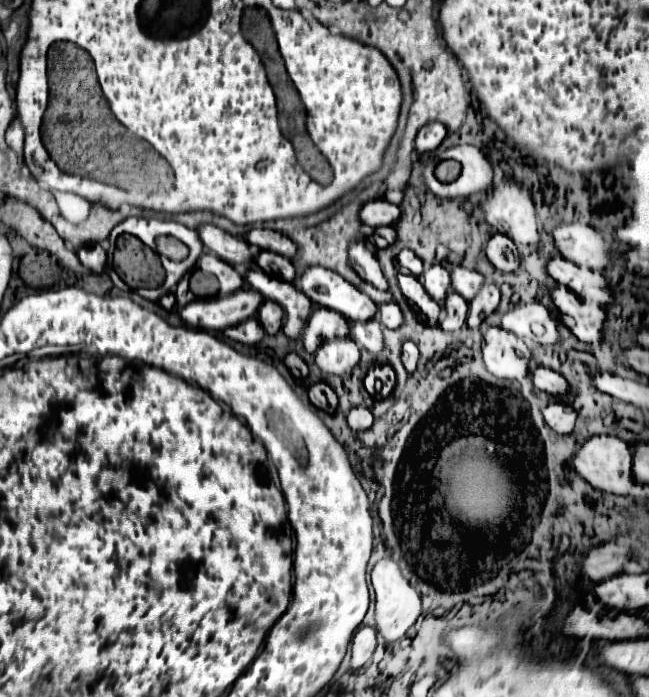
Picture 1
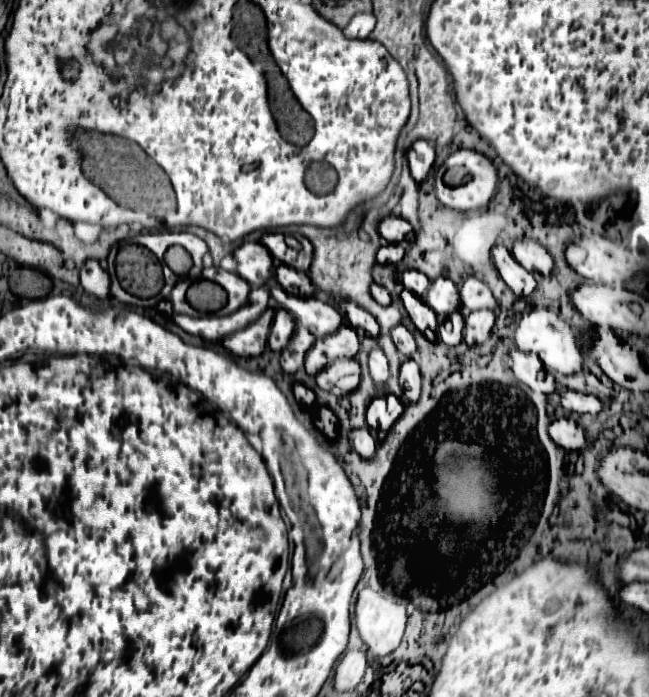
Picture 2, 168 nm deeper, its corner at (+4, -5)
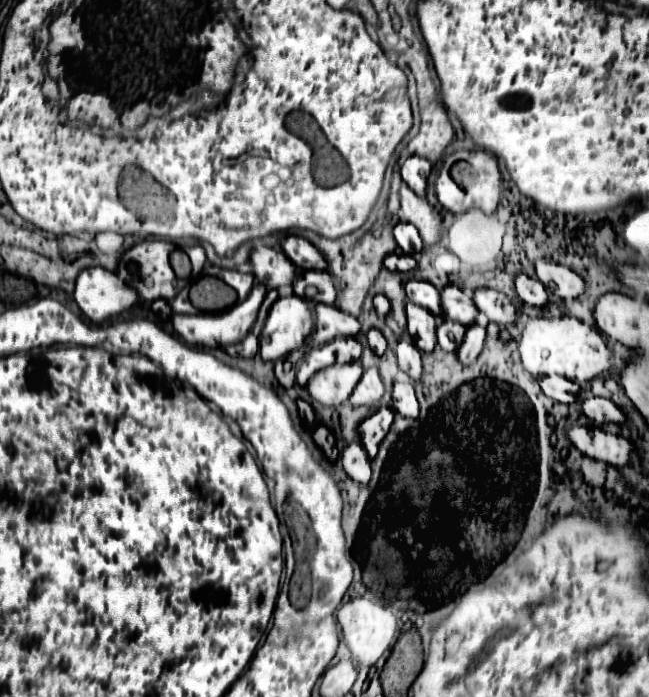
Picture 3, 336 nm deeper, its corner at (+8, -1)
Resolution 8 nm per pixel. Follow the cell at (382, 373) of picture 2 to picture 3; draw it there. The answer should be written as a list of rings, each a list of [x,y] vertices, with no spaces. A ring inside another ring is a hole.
[[[368,367],[368,369],[364,369],[364,375],[362,375],[360,383],[356,385],[354,393],[350,395],[350,403],[374,407],[380,401],[382,393],[384,393],[384,385],[382,385],[378,367]]]

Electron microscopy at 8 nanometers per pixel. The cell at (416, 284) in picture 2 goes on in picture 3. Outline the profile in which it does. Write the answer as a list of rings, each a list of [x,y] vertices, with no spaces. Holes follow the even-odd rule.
[[[412,279],[412,281],[408,281],[404,285],[404,289],[406,289],[406,295],[408,295],[408,299],[412,303],[428,309],[434,315],[440,313],[440,293],[438,293],[438,289],[432,283]]]

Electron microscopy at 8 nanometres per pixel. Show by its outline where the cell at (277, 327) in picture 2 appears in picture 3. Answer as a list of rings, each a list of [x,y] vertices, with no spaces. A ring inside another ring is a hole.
[[[296,295],[280,297],[266,319],[260,335],[260,355],[264,361],[284,359],[286,353],[298,349],[312,331],[312,313],[306,299]]]

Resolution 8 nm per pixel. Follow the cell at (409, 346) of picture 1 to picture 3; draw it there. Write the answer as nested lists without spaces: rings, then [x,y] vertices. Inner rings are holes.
[[[396,381],[392,393],[392,407],[404,417],[418,417],[418,399],[410,381]]]

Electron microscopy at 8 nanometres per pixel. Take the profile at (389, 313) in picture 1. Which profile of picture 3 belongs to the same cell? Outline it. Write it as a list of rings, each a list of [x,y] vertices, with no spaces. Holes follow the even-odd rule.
[[[406,339],[398,341],[396,347],[396,355],[398,355],[398,365],[412,377],[412,379],[420,379],[422,373],[422,361],[420,361],[420,351],[414,343],[408,343]]]

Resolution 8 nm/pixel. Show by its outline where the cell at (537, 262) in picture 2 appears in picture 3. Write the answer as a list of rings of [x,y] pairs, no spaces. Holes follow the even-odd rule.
[[[538,259],[534,261],[534,271],[545,287],[562,299],[574,299],[584,293],[584,281],[564,265],[548,259]]]

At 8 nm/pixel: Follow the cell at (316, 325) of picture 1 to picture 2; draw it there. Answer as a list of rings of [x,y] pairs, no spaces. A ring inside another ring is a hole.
[[[342,325],[336,333],[316,341],[316,345],[306,355],[304,369],[308,375],[316,375],[334,359],[340,359],[340,357],[352,359],[358,355],[358,351],[360,351],[360,341],[356,331],[348,325]]]

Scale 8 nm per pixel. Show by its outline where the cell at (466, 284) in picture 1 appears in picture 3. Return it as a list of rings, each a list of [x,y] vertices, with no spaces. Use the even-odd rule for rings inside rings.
[[[476,289],[474,291],[474,305],[478,307],[480,313],[488,317],[488,321],[510,325],[516,321],[516,309],[510,303],[510,299],[494,289]]]

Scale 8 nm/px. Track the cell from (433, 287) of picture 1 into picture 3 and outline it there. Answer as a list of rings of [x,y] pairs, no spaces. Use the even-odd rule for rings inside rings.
[[[446,285],[440,289],[442,311],[448,319],[454,319],[462,325],[472,325],[478,317],[478,309],[470,295],[460,291],[456,285]]]

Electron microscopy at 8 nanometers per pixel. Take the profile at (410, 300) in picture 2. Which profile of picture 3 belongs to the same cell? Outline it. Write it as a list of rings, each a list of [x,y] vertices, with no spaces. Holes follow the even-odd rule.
[[[414,303],[406,305],[408,313],[408,333],[414,337],[414,343],[422,351],[432,351],[436,347],[436,323],[434,315],[428,309],[418,307]]]

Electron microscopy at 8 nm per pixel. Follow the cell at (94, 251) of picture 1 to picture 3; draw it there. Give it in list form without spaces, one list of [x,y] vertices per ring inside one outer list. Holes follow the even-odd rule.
[[[88,267],[78,275],[74,299],[82,313],[96,323],[120,315],[138,303],[136,291],[126,287],[116,273],[104,267]]]

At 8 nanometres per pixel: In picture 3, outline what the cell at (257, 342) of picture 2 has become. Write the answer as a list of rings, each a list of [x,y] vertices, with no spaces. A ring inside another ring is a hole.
[[[264,313],[258,317],[258,321],[250,329],[250,333],[240,343],[226,347],[226,351],[234,357],[254,357],[258,353],[258,339],[260,339],[262,327],[264,327]]]

